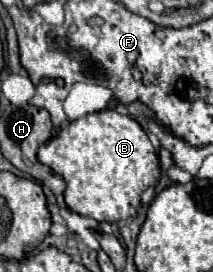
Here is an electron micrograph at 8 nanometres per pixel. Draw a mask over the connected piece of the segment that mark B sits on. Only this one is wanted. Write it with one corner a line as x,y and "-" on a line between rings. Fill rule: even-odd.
115,108
105,109
105,111
97,111
97,113
89,113
85,117
79,117
75,121
69,121
65,115
65,121
55,127
57,135
51,137
47,143
43,143
39,147
39,161
49,165
55,173
59,173
65,183
65,203
71,211
83,215
83,217
91,217
95,221
121,221
121,219
129,219
137,215
137,207
141,205
141,193
147,187
157,185
159,177
161,177
161,161
155,153
155,147
151,145
147,133
143,131
143,127
131,119
129,115
121,115
117,113

